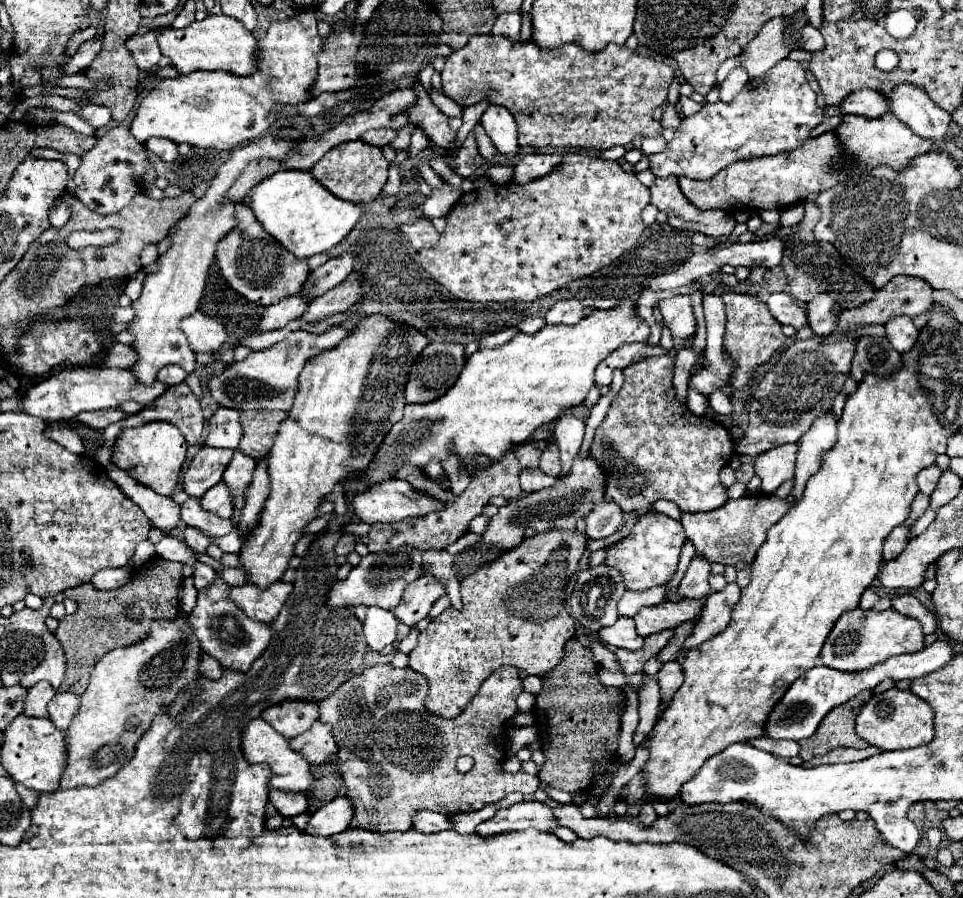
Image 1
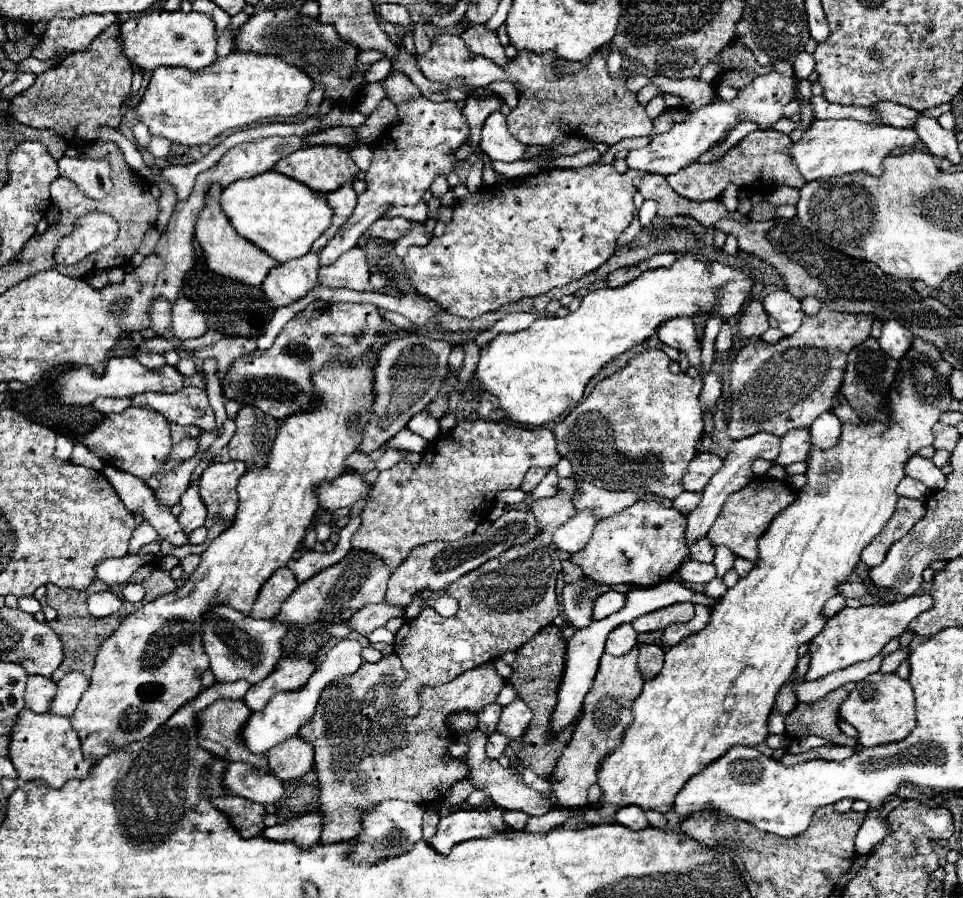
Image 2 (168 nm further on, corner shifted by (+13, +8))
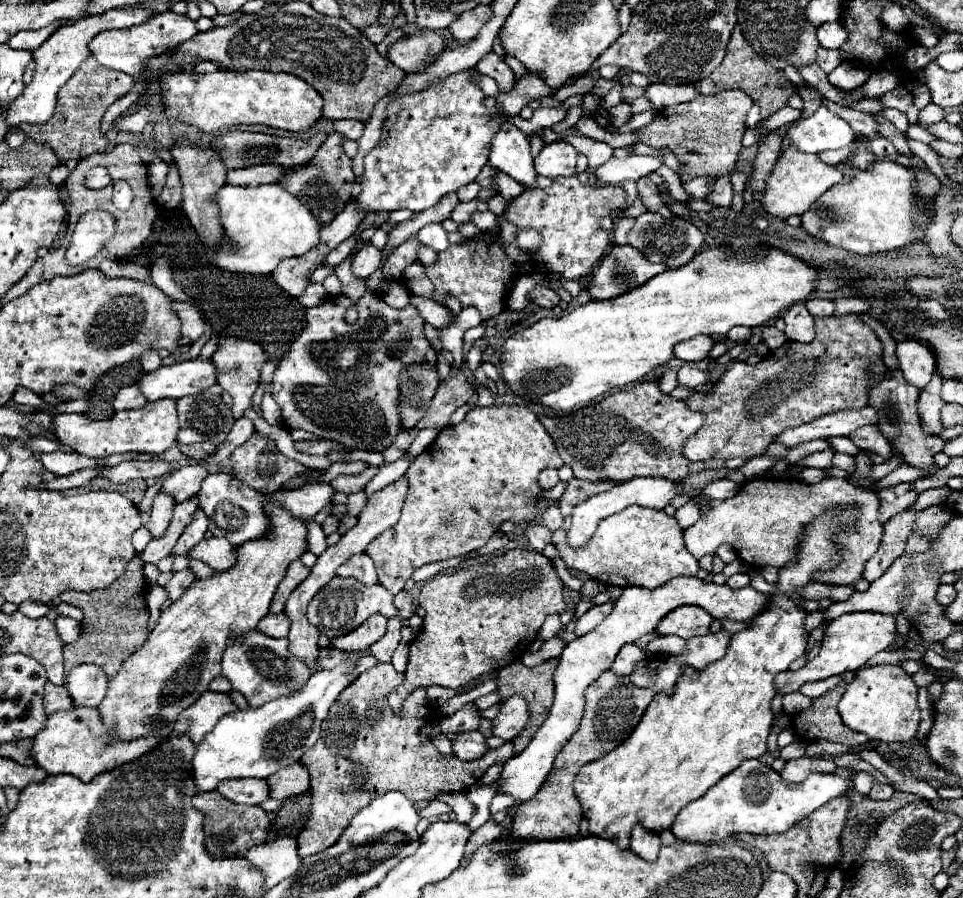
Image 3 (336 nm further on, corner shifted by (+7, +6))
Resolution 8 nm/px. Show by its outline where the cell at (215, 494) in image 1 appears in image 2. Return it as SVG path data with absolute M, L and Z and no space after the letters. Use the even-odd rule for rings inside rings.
M197 482L193 486L189 486L189 490L181 496L181 508L183 510L177 516L177 520L185 534L191 534L195 528L205 524L207 510L205 510L205 504L201 502L201 496L197 494Z

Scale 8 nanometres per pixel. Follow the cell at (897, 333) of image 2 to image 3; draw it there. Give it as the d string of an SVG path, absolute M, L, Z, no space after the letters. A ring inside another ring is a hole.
M917 340L897 342L897 360L907 382L917 388L929 384L935 372L935 356L925 344L919 344Z

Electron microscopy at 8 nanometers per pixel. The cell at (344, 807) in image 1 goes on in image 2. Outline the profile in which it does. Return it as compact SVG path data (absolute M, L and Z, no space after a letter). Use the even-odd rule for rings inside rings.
M303 814L291 820L285 820L283 824L275 824L271 828L265 828L261 832L263 838L275 840L275 842L297 842L297 846L311 848L319 836L321 836L321 814Z

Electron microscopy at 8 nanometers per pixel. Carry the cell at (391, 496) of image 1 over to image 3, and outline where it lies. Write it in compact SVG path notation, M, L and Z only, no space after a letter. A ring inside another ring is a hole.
M307 482L297 490L279 490L273 494L273 500L283 504L293 516L311 520L325 506L333 504L335 488L329 482Z

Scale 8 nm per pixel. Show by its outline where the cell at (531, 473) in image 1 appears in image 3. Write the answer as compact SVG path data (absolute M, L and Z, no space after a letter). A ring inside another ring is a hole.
M545 468L541 474L539 474L539 486L541 486L541 490L551 490L557 482L559 482L559 478L557 478L557 470L555 468Z

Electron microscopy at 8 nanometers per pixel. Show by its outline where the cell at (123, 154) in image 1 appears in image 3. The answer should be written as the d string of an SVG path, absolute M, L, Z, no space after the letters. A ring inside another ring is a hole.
M59 164L57 168L53 168L53 170L49 172L49 178L51 178L51 182L53 182L53 184L57 184L57 186L59 186L59 184L63 184L63 182L67 180L67 176L69 176L69 174L71 174L71 170L69 170L65 164Z

